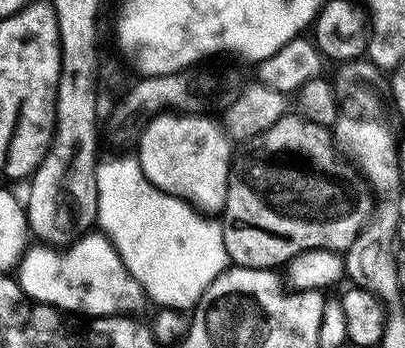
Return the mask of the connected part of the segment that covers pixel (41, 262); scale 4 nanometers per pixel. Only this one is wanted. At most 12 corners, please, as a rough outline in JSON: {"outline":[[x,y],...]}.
{"outline":[[103,233],[27,246],[16,278],[36,303],[133,316],[142,283]]}

